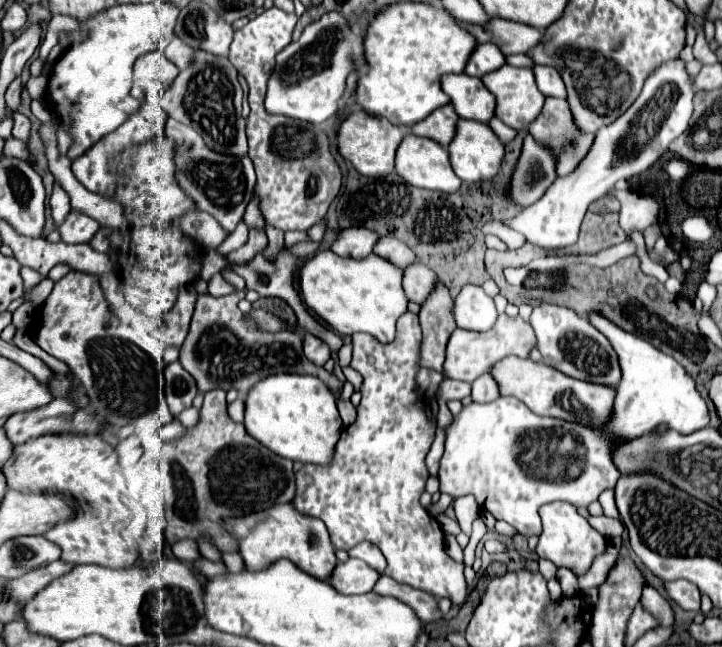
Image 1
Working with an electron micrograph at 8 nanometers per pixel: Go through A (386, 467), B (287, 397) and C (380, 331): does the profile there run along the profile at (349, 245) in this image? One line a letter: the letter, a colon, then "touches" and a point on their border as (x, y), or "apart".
A: apart
B: apart
C: touches (349, 257)

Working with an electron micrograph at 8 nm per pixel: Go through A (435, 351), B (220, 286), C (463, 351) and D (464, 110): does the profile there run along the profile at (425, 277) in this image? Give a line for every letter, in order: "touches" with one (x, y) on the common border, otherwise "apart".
A: touches (429, 294)
B: apart
C: apart
D: apart

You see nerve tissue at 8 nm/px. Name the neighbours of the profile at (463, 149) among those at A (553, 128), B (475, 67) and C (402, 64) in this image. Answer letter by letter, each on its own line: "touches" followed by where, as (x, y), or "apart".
A: apart
B: apart
C: apart

